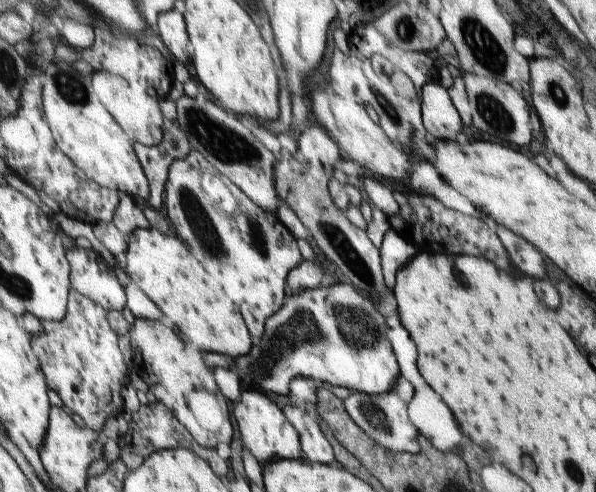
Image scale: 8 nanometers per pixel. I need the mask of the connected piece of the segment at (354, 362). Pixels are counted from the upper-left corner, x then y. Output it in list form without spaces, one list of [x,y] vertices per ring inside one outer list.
[[[324,283],[317,289],[301,291],[298,296],[290,295],[282,308],[267,319],[261,345],[248,356],[235,359],[237,365],[232,369],[243,376],[244,385],[252,384],[254,390],[270,390],[284,396],[290,393],[290,383],[296,377],[330,382],[332,386],[344,386],[359,393],[385,395],[401,376],[391,342],[384,332],[387,328],[387,318],[375,307],[375,302],[369,296],[364,298],[353,284],[326,288]]]

